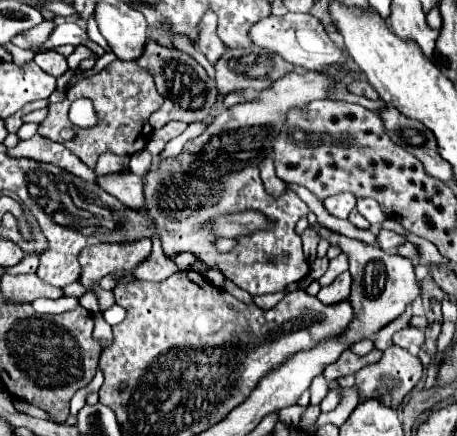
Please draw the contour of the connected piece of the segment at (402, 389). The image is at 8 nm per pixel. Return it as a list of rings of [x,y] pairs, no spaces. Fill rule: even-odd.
[[[391,345],[383,351],[383,357],[377,363],[367,365],[355,373],[355,387],[357,387],[359,399],[377,399],[387,407],[391,405],[391,409],[397,409],[405,399],[405,395],[417,385],[417,381],[421,379],[421,373],[423,373],[423,365],[415,355]]]

